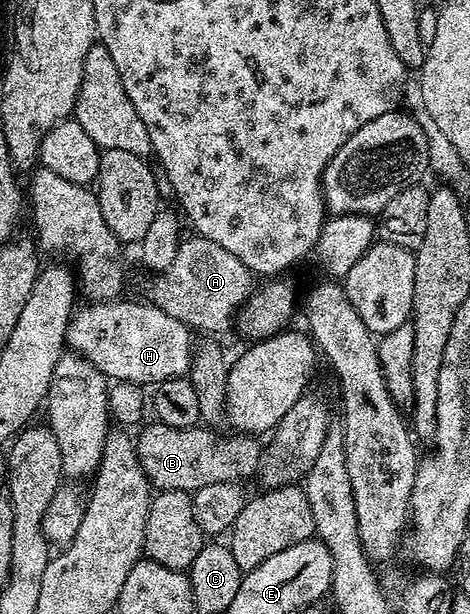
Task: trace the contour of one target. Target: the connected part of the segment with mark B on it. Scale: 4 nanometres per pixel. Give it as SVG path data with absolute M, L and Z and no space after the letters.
M157 421L148 423L141 428L141 430L143 429L142 436L137 436L136 446L138 449L138 460L144 469L144 473L150 478L151 488L158 491L185 491L193 493L204 489L204 485L238 483L243 481L242 479L250 479L253 475L255 478L259 474L264 458L264 447L257 438L234 437L238 439L226 440L222 435L214 436L210 432L213 430L207 429L202 425L190 428L170 428L168 425Z

